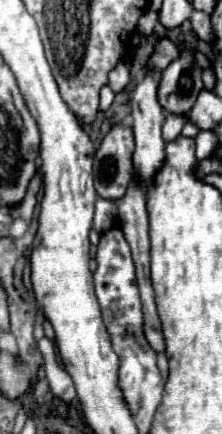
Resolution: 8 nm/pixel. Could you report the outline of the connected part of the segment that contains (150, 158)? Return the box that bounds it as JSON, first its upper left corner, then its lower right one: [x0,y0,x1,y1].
[131,38,177,180]

